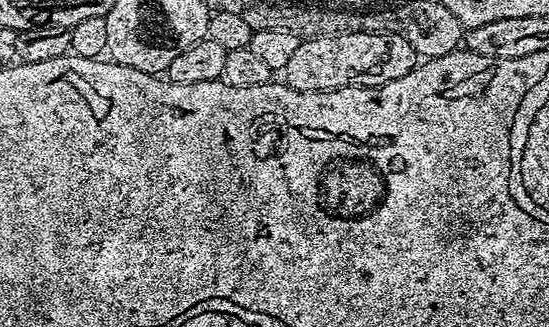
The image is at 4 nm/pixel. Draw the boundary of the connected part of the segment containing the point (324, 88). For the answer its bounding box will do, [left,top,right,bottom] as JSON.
[281,32,417,92]

